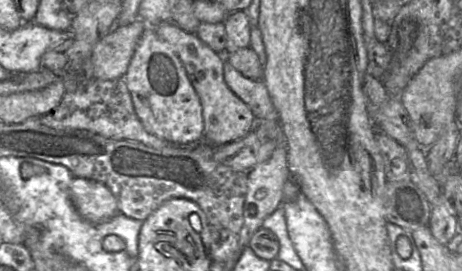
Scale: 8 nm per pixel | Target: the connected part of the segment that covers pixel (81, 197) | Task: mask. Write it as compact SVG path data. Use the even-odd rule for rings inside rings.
M74 177L69 193L75 209L88 222L98 224L119 212L115 196L101 182Z

